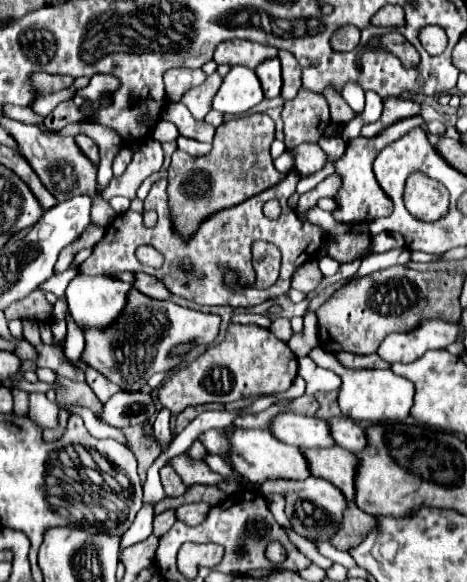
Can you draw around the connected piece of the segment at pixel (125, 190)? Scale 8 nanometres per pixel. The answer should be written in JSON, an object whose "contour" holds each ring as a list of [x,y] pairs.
{"contour":[[[149,138],[141,144],[139,152],[133,154],[131,164],[127,166],[125,174],[121,178],[113,178],[109,182],[109,186],[103,192],[103,198],[109,200],[113,196],[125,196],[129,200],[135,198],[137,188],[141,186],[141,182],[145,178],[149,178],[151,174],[159,172],[163,166],[163,148],[157,140]]]}

